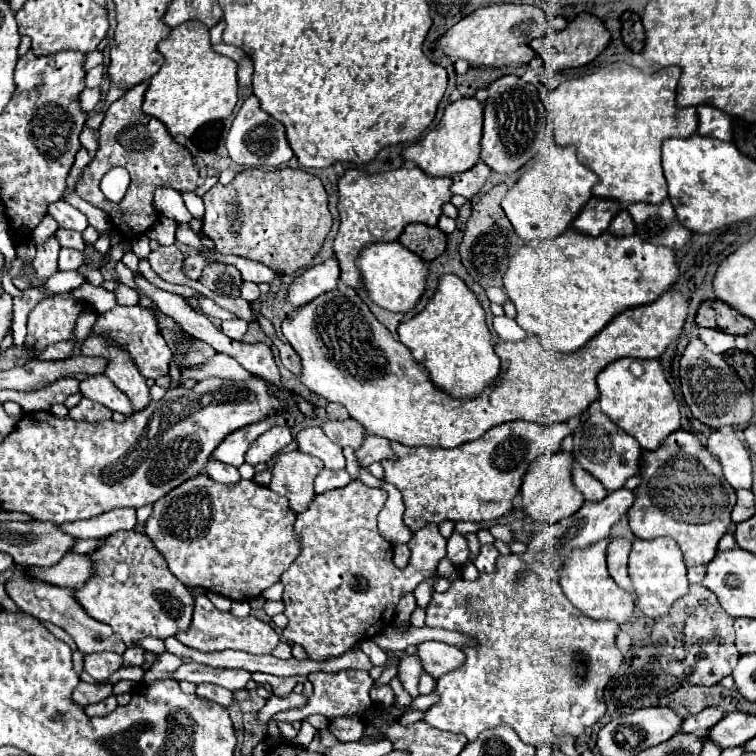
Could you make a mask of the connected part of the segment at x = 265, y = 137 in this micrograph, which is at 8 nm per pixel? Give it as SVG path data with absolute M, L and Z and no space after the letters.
M250 96L238 110L234 124L226 138L226 148L228 148L228 156L236 164L256 166L256 168L278 168L294 156L294 152L286 140L284 126L278 120L274 120L272 116L268 116L266 112L262 112L256 96Z

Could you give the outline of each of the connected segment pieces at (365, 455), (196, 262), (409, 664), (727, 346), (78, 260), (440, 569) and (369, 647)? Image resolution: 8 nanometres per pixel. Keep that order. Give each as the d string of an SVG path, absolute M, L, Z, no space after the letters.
M368 434L368 440L364 440L362 448L356 450L356 460L358 460L362 466L370 466L372 462L396 460L396 456L394 456L394 452L392 452L392 448L390 448L390 440Z
M198 254L198 256L188 256L188 258L184 260L184 272L186 272L188 278L198 280L200 274L202 274L202 268L204 268L206 264L208 264L208 262L206 262L200 254Z
M404 652L400 654L400 664L398 664L398 674L396 678L404 686L406 692L410 692L414 698L418 696L418 678L422 676L422 664L416 656L406 656Z
M700 328L698 336L716 354L724 354L724 352L734 348L734 336L732 334L726 334L726 332L720 332L720 330L712 330L712 328Z
M62 248L60 258L58 258L58 268L60 270L76 270L82 266L82 252L76 252L72 248Z
M447 557L443 558L437 565L437 573L440 577L445 577L449 581L454 581L460 579L461 576L459 573L454 572L453 564L448 560Z
M371 638L360 642L360 649L372 660L372 666L382 666L388 657Z

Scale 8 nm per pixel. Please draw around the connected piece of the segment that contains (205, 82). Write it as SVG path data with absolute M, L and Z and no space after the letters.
M188 20L176 26L170 36L158 44L158 52L164 56L164 64L150 78L144 96L144 112L148 116L164 122L172 136L192 138L200 126L224 120L232 114L238 100L236 62L212 52L210 34L204 24Z

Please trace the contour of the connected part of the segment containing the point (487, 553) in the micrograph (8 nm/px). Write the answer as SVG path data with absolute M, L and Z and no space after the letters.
M486 544L480 548L480 554L478 558L474 560L474 566L480 570L480 572L494 572L496 570L496 560L498 560L498 550L492 546L492 544Z

